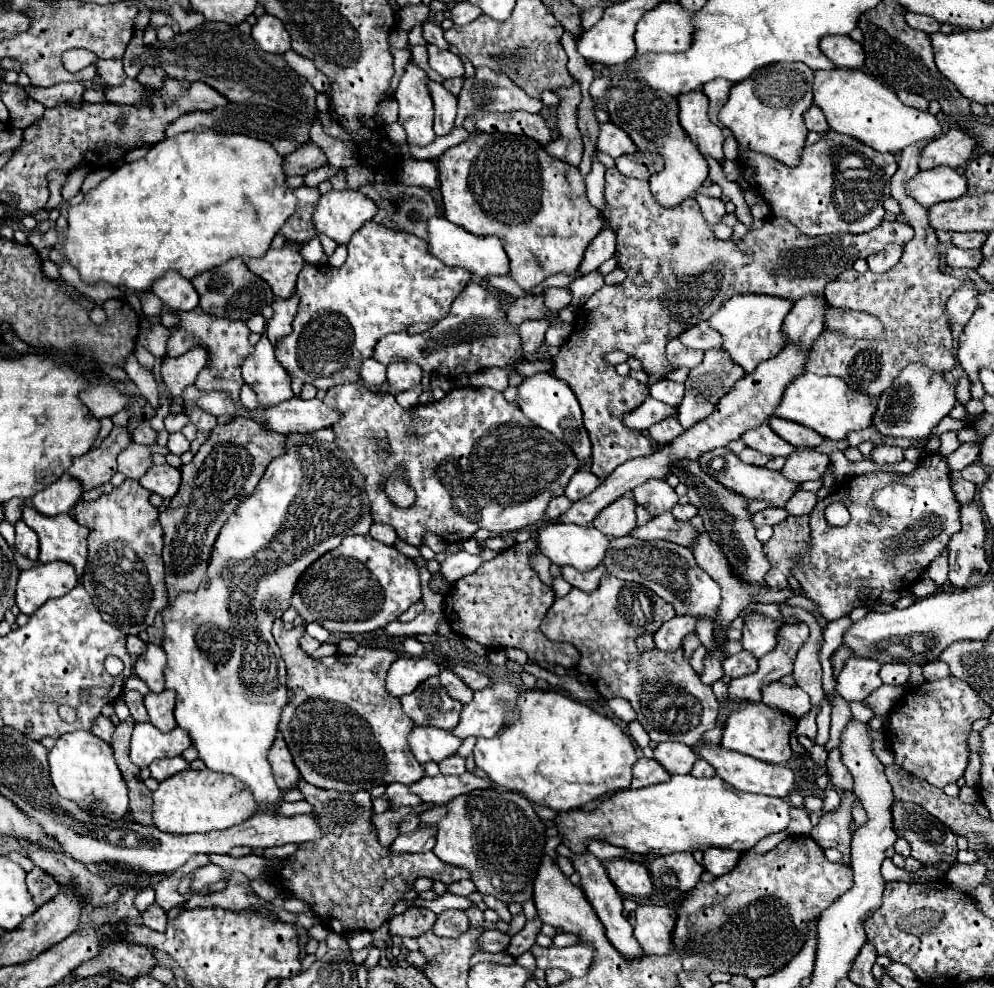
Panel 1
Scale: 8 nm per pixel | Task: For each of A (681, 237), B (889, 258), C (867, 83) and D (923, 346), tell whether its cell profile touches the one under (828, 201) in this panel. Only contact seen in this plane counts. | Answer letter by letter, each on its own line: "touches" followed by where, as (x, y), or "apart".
A: touches (823, 234)
B: apart
C: touches (862, 142)
D: touches (892, 175)

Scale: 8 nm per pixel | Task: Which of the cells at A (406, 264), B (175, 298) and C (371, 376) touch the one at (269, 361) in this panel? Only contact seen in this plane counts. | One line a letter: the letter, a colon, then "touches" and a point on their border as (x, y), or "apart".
A: touches (280, 362)
B: apart
C: apart

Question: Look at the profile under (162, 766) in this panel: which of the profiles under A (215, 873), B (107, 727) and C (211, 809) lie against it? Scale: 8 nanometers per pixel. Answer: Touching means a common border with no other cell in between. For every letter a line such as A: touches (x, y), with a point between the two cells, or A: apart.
A: apart
B: apart
C: touches (174, 774)

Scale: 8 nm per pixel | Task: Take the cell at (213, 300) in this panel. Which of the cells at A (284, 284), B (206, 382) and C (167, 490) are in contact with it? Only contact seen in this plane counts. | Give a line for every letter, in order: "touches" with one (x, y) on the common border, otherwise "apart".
A: touches (260, 277)
B: touches (219, 316)
C: apart

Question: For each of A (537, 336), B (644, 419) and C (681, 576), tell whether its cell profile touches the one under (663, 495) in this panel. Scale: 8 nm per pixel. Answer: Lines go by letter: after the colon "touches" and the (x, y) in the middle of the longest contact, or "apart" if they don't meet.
A: apart
B: apart
C: apart

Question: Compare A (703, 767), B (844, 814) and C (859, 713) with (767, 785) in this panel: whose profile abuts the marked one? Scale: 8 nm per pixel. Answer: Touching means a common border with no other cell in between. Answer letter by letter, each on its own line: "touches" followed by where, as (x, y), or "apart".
A: touches (708, 763)
B: apart
C: apart

